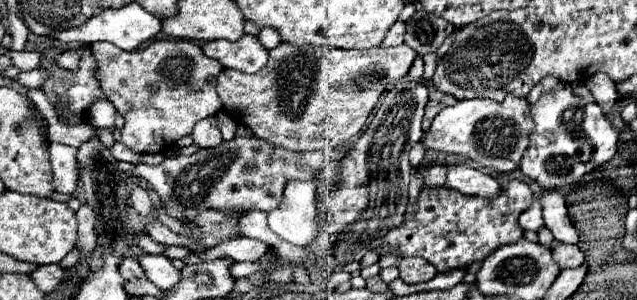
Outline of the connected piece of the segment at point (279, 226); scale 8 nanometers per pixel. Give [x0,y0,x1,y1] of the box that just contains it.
[267,181,319,247]

